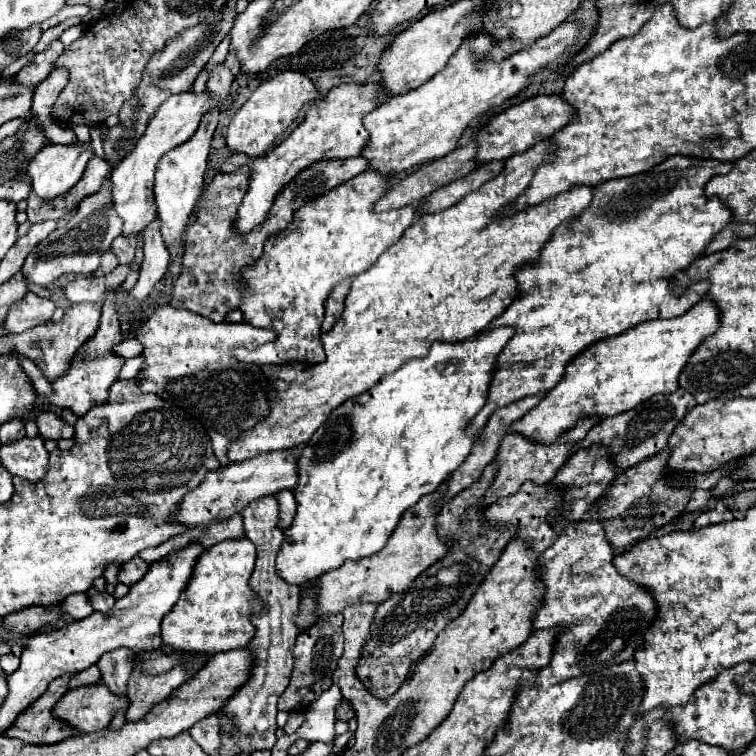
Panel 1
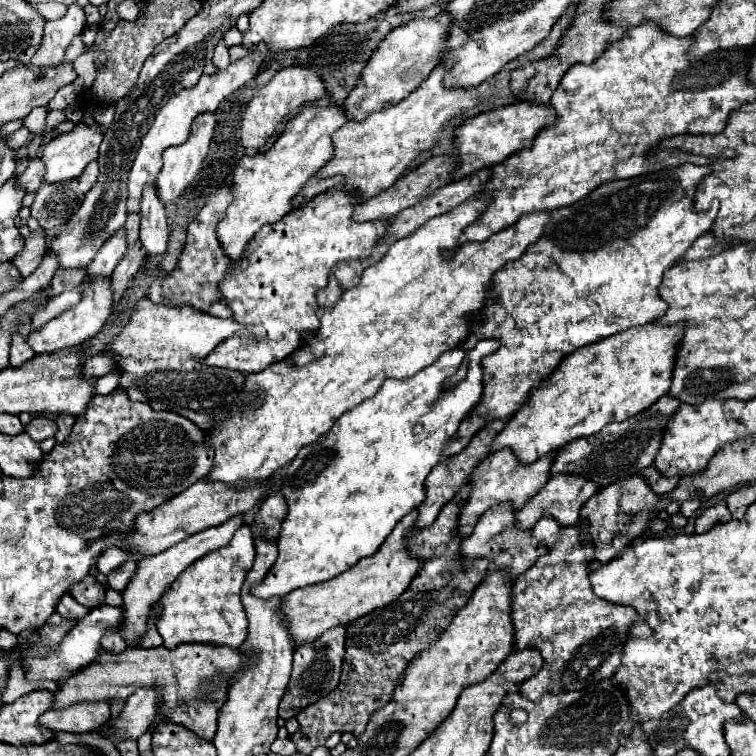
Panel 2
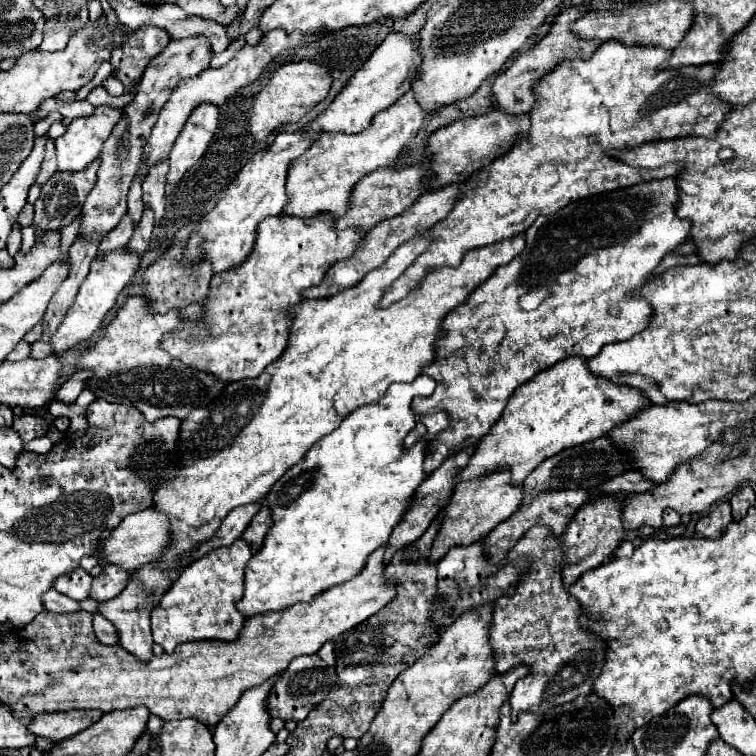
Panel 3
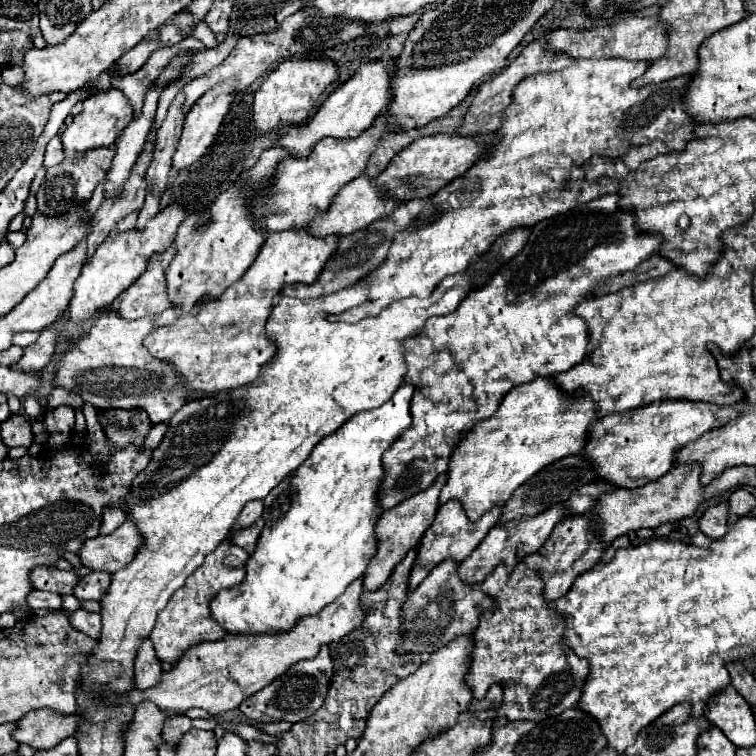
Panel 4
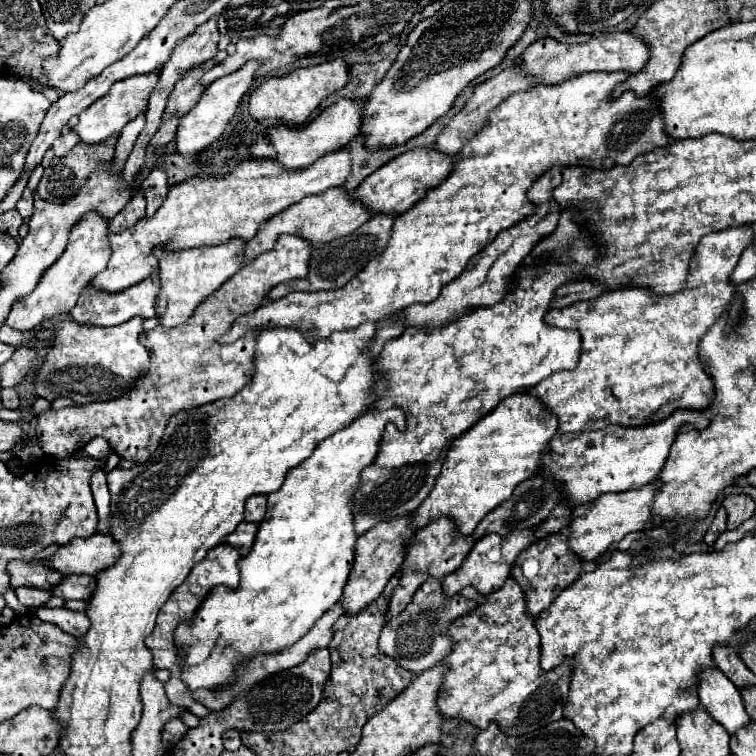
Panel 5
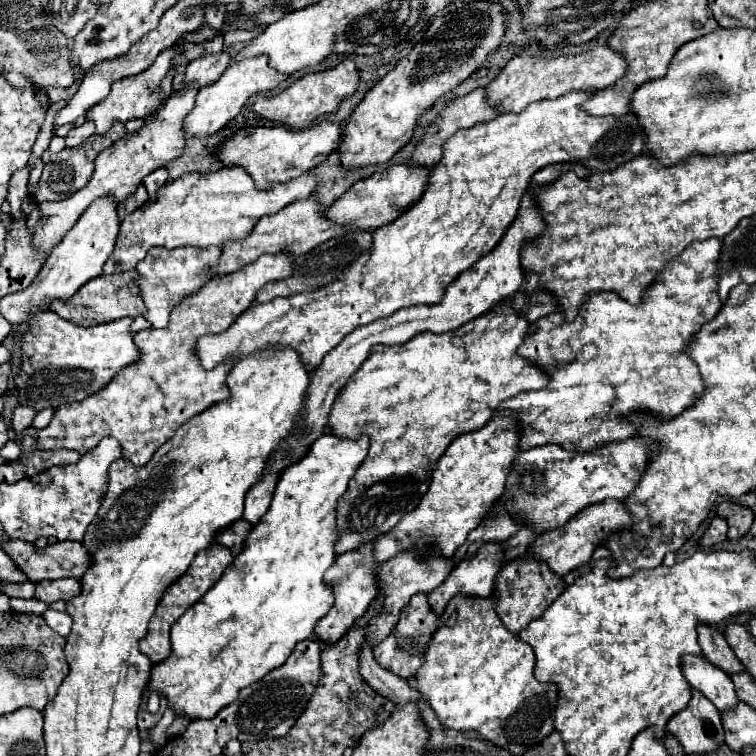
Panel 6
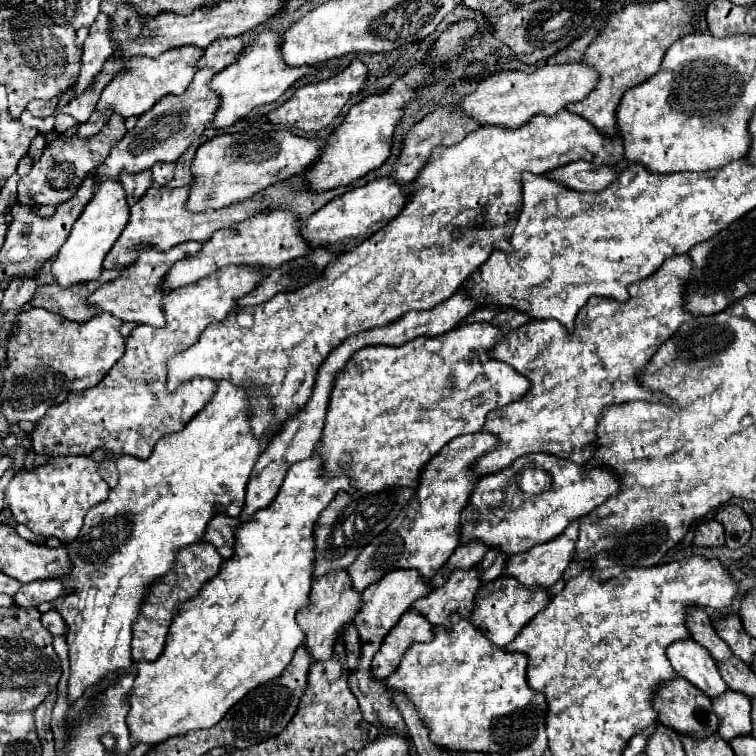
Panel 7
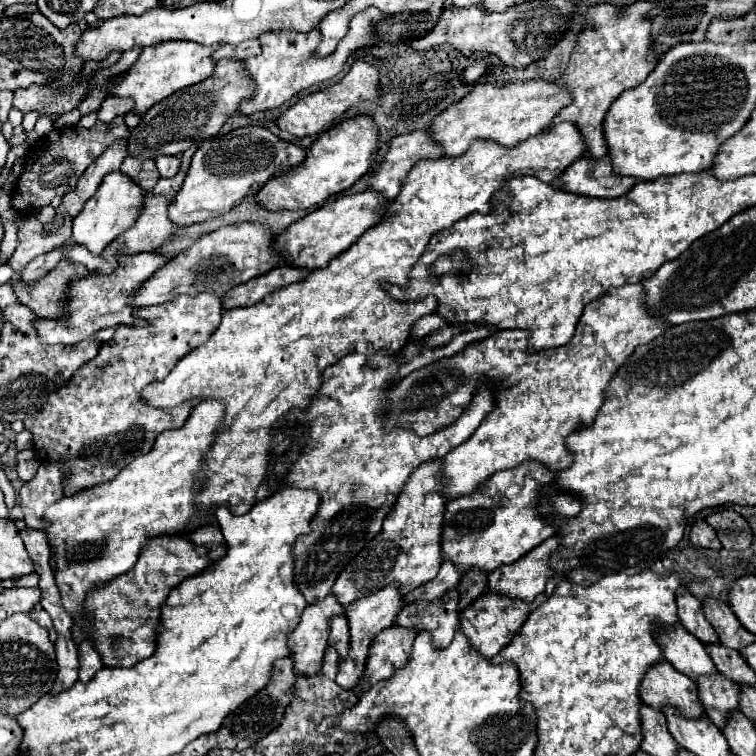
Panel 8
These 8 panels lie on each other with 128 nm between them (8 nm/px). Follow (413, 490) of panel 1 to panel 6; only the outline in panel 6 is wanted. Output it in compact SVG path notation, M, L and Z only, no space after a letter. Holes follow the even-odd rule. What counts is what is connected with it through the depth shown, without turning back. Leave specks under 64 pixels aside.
M326 432L322 434L312 446L310 450L302 456L302 460L294 462L292 466L288 466L278 484L276 484L276 490L274 490L274 496L272 496L272 504L268 508L268 512L260 518L258 524L254 524L254 532L250 534L250 540L246 540L246 548L240 552L238 558L234 558L234 564L227 568L216 584L194 604L186 610L184 616L178 618L178 622L172 626L172 634L170 634L170 642L172 642L172 654L156 664L152 668L152 674L150 674L150 688L156 690L156 692L162 692L166 698L168 698L168 706L174 708L176 716L188 716L188 718L212 718L218 710L222 710L226 704L234 702L238 698L238 692L246 686L250 686L252 682L258 682L266 672L270 672L272 668L278 668L278 664L284 664L286 658L290 656L290 652L294 650L294 646L300 642L300 640L306 640L312 636L314 632L314 626L316 622L326 616L326 612L332 608L334 604L334 590L330 584L324 582L324 574L326 570L336 562L336 542L338 542L338 530L336 530L336 504L338 500L342 498L342 494L346 492L348 488L348 480L356 474L358 466L362 464L362 460L366 458L368 454L368 438L364 434L360 434L356 440L346 440L342 436L336 436L332 432Z

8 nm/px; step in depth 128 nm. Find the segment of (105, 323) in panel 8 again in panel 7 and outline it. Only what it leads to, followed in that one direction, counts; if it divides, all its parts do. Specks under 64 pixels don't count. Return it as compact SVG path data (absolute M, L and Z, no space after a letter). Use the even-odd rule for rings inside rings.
M182 242L174 248L170 248L168 252L160 252L152 246L144 248L142 254L138 256L138 260L132 266L128 266L120 278L116 278L114 282L110 282L110 284L98 288L98 292L94 292L94 304L98 304L104 312L110 312L124 322L138 322L138 324L150 324L154 328L162 328L166 318L164 318L164 310L162 310L160 302L168 294L162 288L166 274L178 260L186 260L186 258L198 254L200 248L202 248L202 244L198 244L198 242Z

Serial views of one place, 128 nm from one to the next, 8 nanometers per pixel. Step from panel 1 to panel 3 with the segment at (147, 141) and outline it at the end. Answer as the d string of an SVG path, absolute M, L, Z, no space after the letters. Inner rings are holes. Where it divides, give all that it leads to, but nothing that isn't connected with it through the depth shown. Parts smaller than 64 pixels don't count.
M264 34L262 40L260 40L256 46L248 46L248 44L246 44L240 52L236 52L236 56L234 56L226 66L216 68L216 70L214 70L214 68L208 68L208 70L200 72L194 80L184 80L182 84L178 84L178 88L176 88L176 90L172 92L172 96L170 96L170 102L164 104L164 108L162 108L162 112L160 112L160 116L158 116L158 122L156 122L156 126L152 128L152 136L150 136L150 140L148 140L146 148L144 148L144 158L146 158L146 160L140 164L140 168L142 168L142 178L146 178L148 172L150 172L150 168L154 168L158 162L162 162L162 160L168 156L168 152L170 152L176 136L182 132L188 116L190 116L200 104L206 102L206 104L220 106L228 96L232 96L232 92L236 92L236 90L242 88L242 86L252 84L252 82L264 72L264 68L268 66L270 58L274 58L274 50L266 50L266 34Z

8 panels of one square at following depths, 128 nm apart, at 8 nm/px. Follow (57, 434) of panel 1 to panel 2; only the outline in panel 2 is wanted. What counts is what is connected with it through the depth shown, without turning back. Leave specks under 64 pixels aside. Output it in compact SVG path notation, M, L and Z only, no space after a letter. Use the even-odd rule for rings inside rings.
M34 416L32 422L26 426L26 432L28 432L34 440L42 442L42 440L46 440L46 438L54 438L54 434L58 432L58 426L56 426L56 422L54 422L52 418Z

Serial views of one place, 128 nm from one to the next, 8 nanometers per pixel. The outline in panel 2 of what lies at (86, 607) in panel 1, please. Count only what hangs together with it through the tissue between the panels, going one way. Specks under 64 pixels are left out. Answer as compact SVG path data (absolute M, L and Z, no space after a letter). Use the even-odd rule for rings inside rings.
M66 594L66 596L62 596L62 600L58 602L56 612L58 612L60 616L64 616L64 618L80 620L80 618L82 618L82 616L86 616L90 610L88 610L86 606L78 604L78 602L74 600L74 596L72 596L72 594Z

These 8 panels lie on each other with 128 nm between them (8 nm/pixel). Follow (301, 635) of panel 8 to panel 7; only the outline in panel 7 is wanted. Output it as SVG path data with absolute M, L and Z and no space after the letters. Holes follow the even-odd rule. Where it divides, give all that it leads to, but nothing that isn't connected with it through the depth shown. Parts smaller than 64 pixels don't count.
M346 570L328 572L312 584L312 602L306 610L298 614L298 624L306 632L304 644L310 648L314 660L328 660L332 656L338 630L354 620L354 616L360 612L360 606L362 606L362 592L358 592L352 586L352 580Z

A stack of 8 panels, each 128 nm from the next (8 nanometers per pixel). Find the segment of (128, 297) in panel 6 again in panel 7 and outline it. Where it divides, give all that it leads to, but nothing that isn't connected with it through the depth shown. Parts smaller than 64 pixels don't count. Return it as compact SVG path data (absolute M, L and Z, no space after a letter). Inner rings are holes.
M114 268L114 270L102 270L102 276L98 280L86 282L86 284L76 284L74 288L54 288L54 284L44 284L40 290L34 294L32 306L46 308L54 314L64 316L66 320L84 324L92 316L100 314L98 306L90 304L88 298L104 284L116 280L124 270Z

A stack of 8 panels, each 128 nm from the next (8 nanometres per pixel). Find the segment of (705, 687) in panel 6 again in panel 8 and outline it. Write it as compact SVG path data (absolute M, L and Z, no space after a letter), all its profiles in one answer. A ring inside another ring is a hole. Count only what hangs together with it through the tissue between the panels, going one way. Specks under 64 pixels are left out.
M678 624L678 628L670 628L670 632L662 632L656 642L662 644L666 660L690 680L696 682L702 676L716 674L716 668L706 654L706 646L686 632L682 624Z

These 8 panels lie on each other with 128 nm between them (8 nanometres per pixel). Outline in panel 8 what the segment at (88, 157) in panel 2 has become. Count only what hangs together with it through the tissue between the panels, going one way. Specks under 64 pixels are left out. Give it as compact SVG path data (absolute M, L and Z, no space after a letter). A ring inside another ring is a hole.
M158 44L158 48L144 48L140 58L130 66L130 70L122 76L118 76L112 86L110 94L120 98L132 98L134 100L134 114L144 114L150 106L158 104L160 100L168 98L170 94L202 82L210 72L214 70L216 60L210 56L214 48L204 48L202 44Z

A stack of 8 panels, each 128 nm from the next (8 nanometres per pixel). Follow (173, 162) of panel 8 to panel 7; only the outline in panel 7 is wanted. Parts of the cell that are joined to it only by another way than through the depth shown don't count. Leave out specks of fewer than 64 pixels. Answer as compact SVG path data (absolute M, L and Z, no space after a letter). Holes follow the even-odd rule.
M154 164L152 168L152 180L158 186L164 186L172 180L174 176L174 164Z

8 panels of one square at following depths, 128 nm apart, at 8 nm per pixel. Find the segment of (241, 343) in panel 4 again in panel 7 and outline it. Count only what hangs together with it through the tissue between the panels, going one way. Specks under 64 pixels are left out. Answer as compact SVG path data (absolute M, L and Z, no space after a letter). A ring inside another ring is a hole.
M226 266L226 268L218 270L214 276L208 276L196 284L170 292L170 296L166 296L166 304L162 304L162 308L166 308L166 326L160 330L154 330L152 326L146 326L146 324L136 326L132 330L132 334L126 338L126 352L124 352L122 360L118 360L118 364L114 364L114 368L104 376L102 384L96 384L94 388L80 392L78 396L68 396L62 404L58 404L58 408L50 408L50 412L46 412L46 416L38 422L36 430L30 434L34 452L52 454L52 456L64 456L64 454L66 456L88 456L94 448L110 448L110 452L114 452L114 456L110 456L106 466L102 466L102 478L108 482L110 488L114 488L114 484L118 482L116 468L114 468L116 456L130 454L140 460L148 460L154 444L166 434L180 432L210 402L210 398L216 392L218 382L210 380L210 378L190 378L190 380L182 382L174 392L170 392L166 388L166 362L172 356L176 356L178 352L190 348L208 324L226 320L228 314L232 314L238 308L238 300L242 296L250 294L264 276L266 274L262 272L262 268Z

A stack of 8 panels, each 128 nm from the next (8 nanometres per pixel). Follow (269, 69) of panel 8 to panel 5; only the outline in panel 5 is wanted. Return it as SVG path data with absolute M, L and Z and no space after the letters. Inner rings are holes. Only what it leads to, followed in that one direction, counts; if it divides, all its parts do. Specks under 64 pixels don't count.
M252 60L244 68L240 68L238 72L232 72L230 76L214 80L202 92L198 104L182 118L182 124L178 126L178 132L176 132L176 150L178 150L178 154L196 156L196 154L200 154L204 148L208 148L212 142L216 142L220 138L220 134L224 132L228 120L236 114L240 98L254 84L254 72L256 70L258 70L258 62Z

